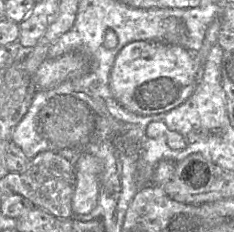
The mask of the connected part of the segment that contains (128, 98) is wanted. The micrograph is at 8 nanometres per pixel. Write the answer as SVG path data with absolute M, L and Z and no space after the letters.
M134 41L117 54L110 71L109 85L116 101L139 115L157 115L181 105L196 86L195 54L180 45L159 41Z

